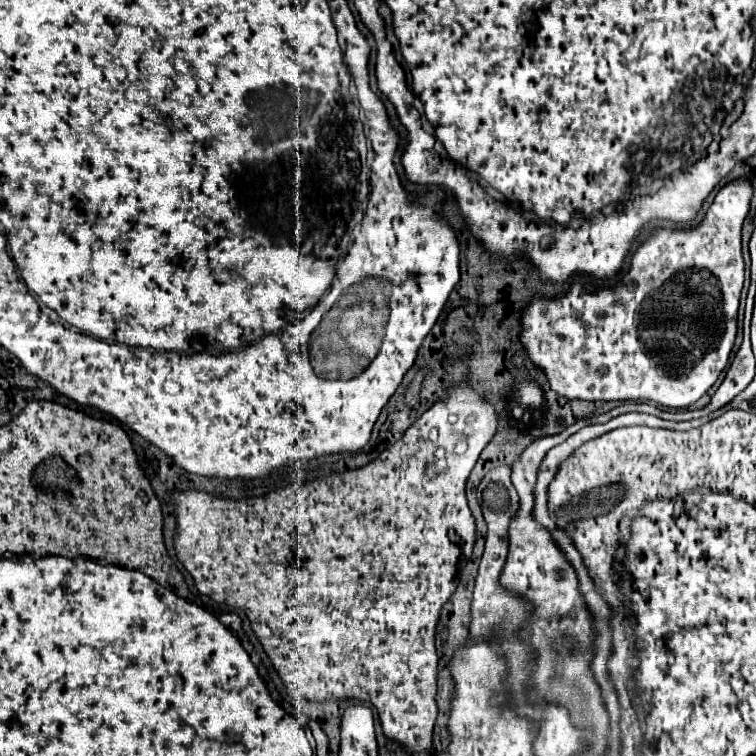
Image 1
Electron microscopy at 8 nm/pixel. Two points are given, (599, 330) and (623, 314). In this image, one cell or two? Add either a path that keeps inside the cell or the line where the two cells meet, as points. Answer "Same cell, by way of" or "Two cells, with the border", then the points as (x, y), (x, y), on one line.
Same cell, by way of (603, 335), (608, 331)

